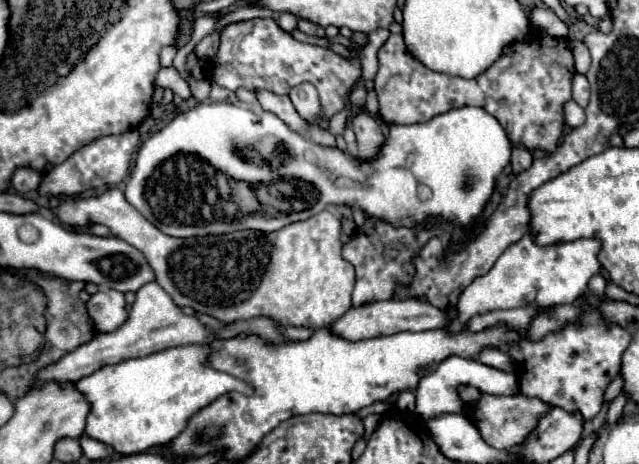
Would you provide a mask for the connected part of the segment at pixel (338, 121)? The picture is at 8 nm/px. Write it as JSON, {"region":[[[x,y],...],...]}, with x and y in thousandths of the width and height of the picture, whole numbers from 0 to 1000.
{"region":[[[545,224],[532,246],[526,246],[526,250],[516,259],[516,276],[513,276],[513,280],[516,280],[523,293],[526,293],[526,289],[535,289],[545,254],[548,254],[548,224]]]}

